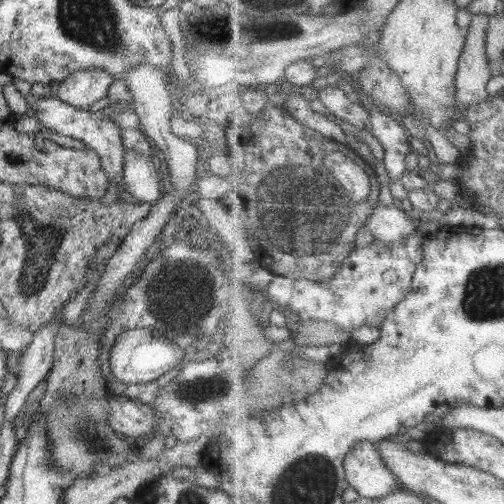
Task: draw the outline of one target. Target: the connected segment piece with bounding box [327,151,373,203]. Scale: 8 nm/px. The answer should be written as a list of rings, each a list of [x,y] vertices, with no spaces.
[[[329,152],[327,165],[337,176],[342,186],[352,195],[357,203],[371,197],[373,182],[370,173],[344,152]]]

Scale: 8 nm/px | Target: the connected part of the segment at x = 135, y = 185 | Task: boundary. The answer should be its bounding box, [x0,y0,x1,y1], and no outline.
[122,149,161,204]

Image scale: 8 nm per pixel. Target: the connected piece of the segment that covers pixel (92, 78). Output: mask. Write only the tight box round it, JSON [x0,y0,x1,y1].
[55,69,113,111]

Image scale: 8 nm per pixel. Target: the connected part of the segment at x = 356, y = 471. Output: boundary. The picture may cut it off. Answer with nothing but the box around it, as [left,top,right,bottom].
[345,443,402,498]

